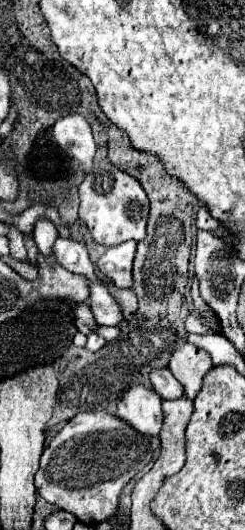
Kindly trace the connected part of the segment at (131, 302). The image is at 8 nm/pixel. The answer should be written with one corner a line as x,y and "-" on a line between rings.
105,281
105,285
109,287
109,291
117,297
119,305
123,307
125,319
133,319
137,315
137,297
135,297
135,293
131,289
115,289
115,285
107,283
107,281

